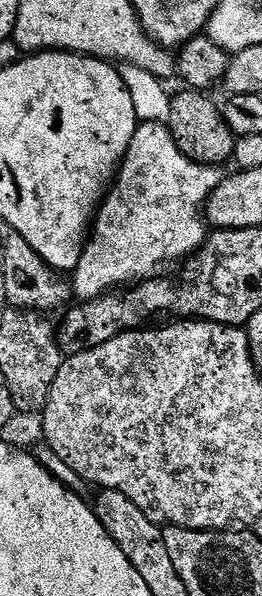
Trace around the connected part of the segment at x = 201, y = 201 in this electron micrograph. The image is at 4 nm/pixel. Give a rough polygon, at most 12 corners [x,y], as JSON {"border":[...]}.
{"border":[[139,123],[72,273],[95,300],[206,243],[221,167]]}

